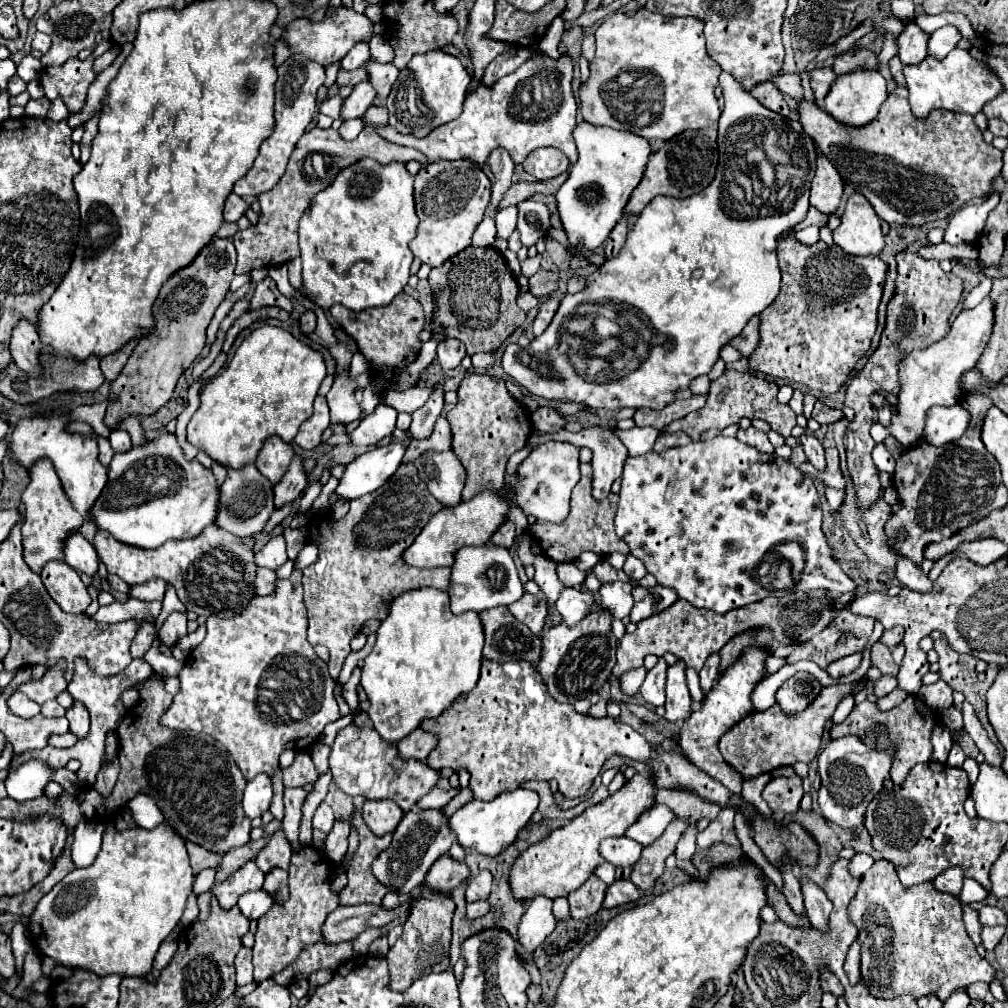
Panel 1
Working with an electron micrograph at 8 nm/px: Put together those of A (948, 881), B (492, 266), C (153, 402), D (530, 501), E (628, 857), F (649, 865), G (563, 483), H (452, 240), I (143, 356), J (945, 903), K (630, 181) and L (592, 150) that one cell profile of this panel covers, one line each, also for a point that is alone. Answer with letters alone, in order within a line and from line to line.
A
B
C I
D G
E
F
H
J
K L

